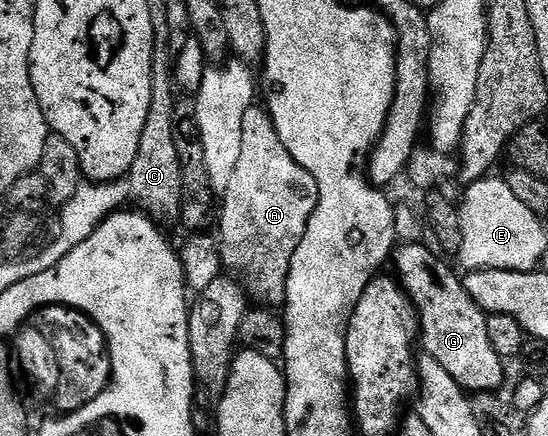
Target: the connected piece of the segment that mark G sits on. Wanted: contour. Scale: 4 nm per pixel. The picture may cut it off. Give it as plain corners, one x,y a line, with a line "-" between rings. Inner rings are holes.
423,242
406,243
394,255
395,274
408,294
418,320
418,343
424,346
423,354
434,357
434,361
438,361
438,365
442,365
442,369
446,369
464,391
499,392
504,383
506,363
490,345
487,333
489,316
474,302
470,293
466,293
461,276
456,276
443,263
443,258
436,259
437,252
431,246
424,246

